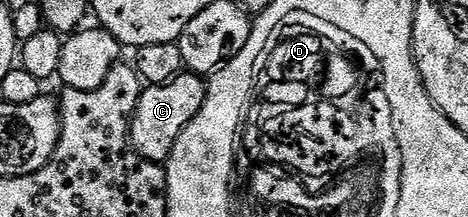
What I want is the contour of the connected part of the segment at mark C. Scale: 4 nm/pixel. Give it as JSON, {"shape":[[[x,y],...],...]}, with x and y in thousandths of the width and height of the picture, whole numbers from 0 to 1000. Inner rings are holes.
{"shape":[[[387,341],[350,387],[314,392],[282,530],[274,641],[282,650],[284,691],[321,747],[350,756],[372,691],[372,654],[380,654],[380,618],[389,618],[423,507],[432,507],[442,429],[442,382],[419,341]]]}

